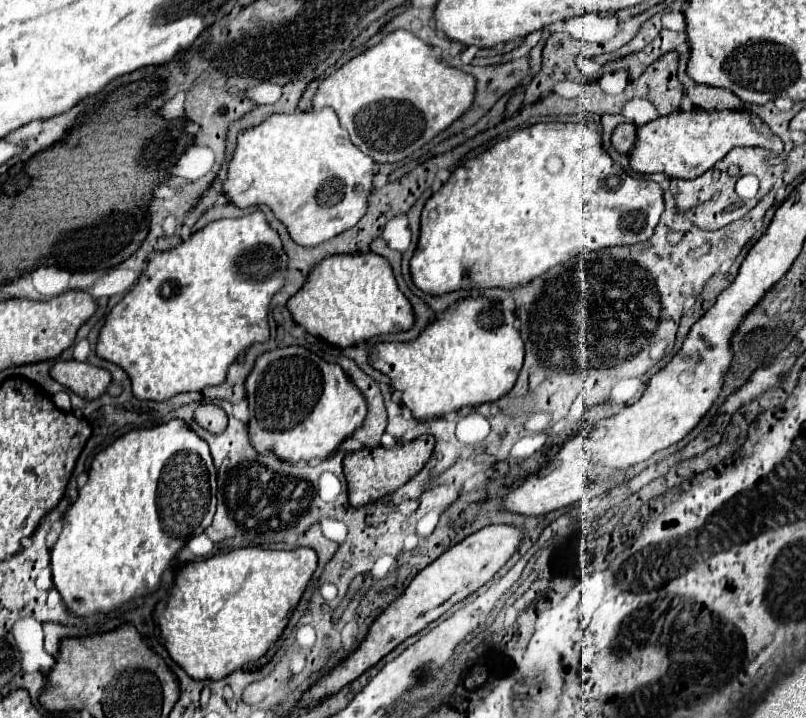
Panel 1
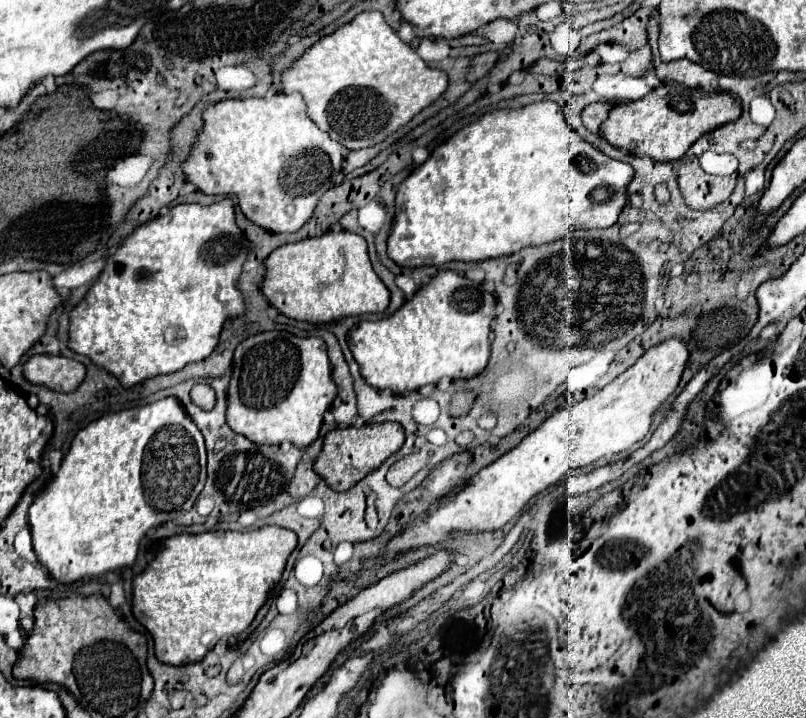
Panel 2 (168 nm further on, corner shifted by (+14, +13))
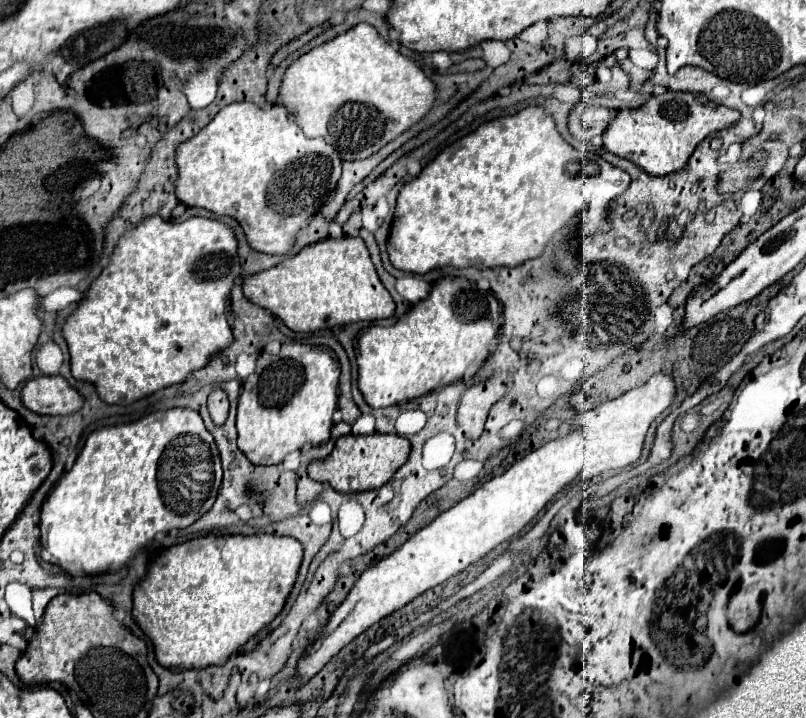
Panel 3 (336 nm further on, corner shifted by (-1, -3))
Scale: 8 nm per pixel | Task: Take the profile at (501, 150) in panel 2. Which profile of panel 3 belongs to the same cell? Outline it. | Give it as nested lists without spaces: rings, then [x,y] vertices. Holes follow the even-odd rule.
[[[528,106],[512,116],[484,122],[436,154],[412,182],[400,188],[388,236],[388,256],[394,268],[412,274],[426,274],[442,266],[516,266],[540,256],[554,234],[570,226],[576,216],[582,218],[588,234],[604,232],[608,228],[608,204],[628,184],[630,176],[624,170],[608,164],[594,152],[580,152],[566,144],[544,106]]]

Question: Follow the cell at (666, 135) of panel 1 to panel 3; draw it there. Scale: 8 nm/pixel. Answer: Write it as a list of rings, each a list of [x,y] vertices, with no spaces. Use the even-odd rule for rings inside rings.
[[[666,90],[664,94],[654,94],[638,108],[624,108],[614,112],[612,124],[608,124],[602,134],[602,146],[610,154],[634,162],[638,168],[652,176],[666,176],[672,172],[680,172],[694,148],[708,134],[732,126],[738,118],[738,110],[710,102],[704,96]]]

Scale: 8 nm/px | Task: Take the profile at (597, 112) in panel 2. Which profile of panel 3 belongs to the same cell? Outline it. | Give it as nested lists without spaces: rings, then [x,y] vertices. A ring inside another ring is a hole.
[[[584,106],[574,108],[568,116],[568,130],[580,142],[594,142],[606,130],[610,122],[610,110],[604,106]]]

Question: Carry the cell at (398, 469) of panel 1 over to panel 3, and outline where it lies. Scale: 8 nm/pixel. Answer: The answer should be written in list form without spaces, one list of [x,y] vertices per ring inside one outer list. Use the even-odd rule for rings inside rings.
[[[368,434],[368,436],[342,436],[336,440],[336,446],[330,456],[324,460],[312,460],[308,464],[308,476],[322,484],[330,484],[334,490],[350,494],[350,492],[364,492],[376,490],[386,484],[394,472],[406,462],[410,454],[410,442],[396,434]]]

